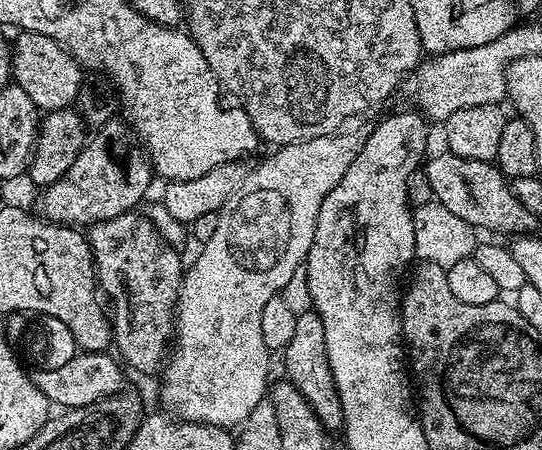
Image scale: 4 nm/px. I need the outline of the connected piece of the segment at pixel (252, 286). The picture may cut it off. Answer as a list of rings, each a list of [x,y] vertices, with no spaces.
[[[344,132],[279,146],[253,173],[252,170],[245,172],[238,191],[220,208],[218,228],[211,239],[199,246],[196,262],[187,266],[180,285],[180,300],[176,302],[174,344],[162,369],[164,386],[160,389],[163,408],[173,418],[231,430],[232,425],[243,426],[250,411],[265,400],[270,389],[270,351],[266,343],[262,343],[262,307],[278,296],[290,283],[294,271],[307,262],[310,243],[314,243],[314,227],[318,227],[318,211],[322,211],[322,199],[338,187],[360,150],[361,142]]]

